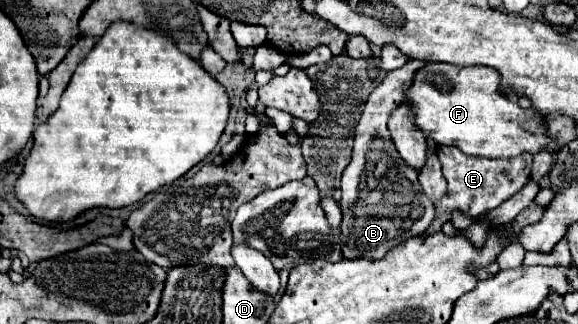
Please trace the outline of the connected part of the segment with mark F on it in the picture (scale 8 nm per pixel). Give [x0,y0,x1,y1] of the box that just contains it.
[405,62,559,158]

